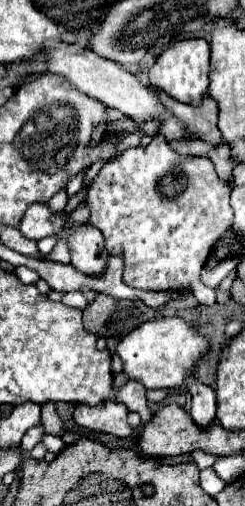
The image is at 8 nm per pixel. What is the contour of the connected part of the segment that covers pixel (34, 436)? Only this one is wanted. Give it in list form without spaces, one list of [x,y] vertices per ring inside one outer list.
[[[41,425],[33,427],[31,431],[27,431],[27,433],[23,435],[23,441],[21,441],[22,461],[27,460],[29,453],[31,453],[31,449],[41,441],[41,435],[43,435],[43,427],[41,427]]]

